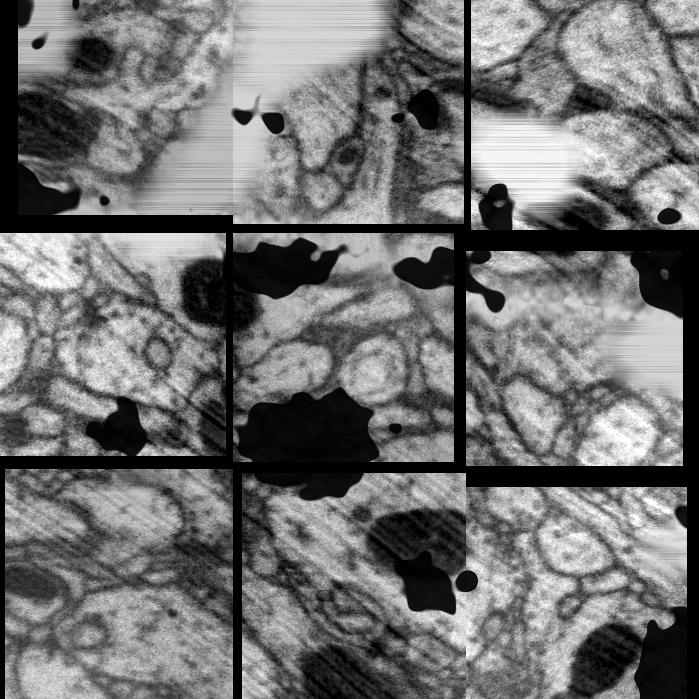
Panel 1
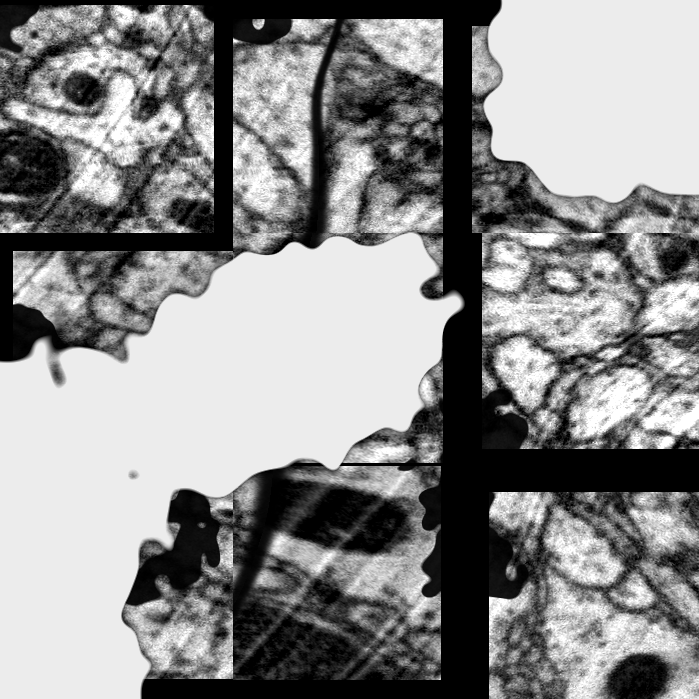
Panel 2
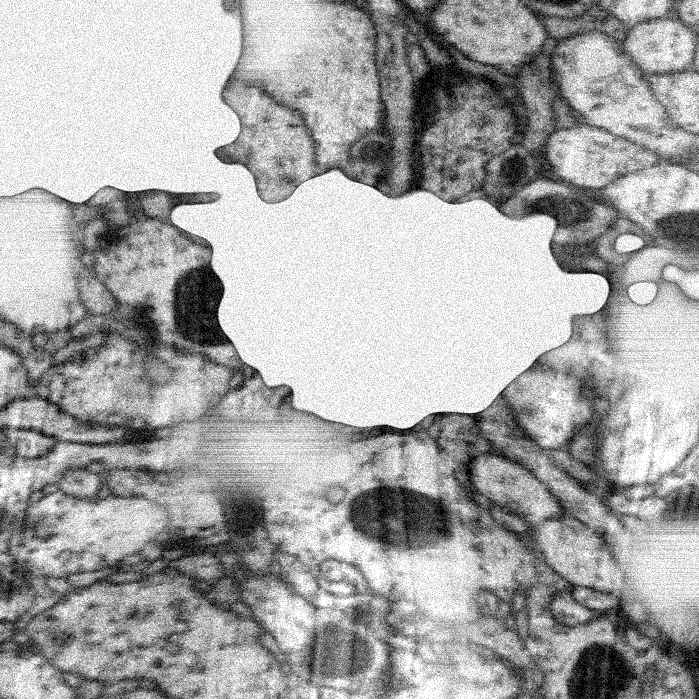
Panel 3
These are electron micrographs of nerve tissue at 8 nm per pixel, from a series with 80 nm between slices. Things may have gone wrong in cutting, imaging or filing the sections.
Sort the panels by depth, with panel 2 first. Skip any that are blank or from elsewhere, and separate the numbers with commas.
2, 1, 3

